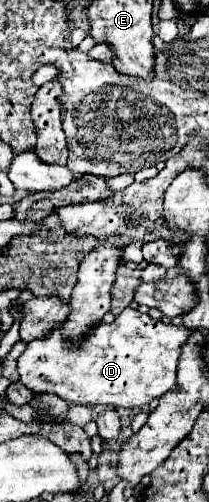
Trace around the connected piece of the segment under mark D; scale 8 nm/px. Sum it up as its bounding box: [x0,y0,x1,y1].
[17,308,191,408]

